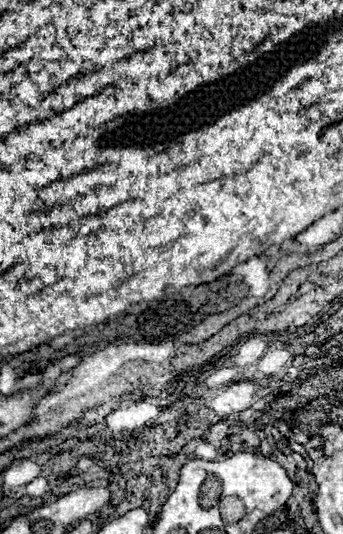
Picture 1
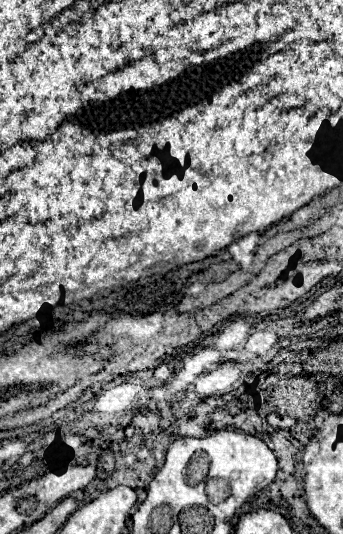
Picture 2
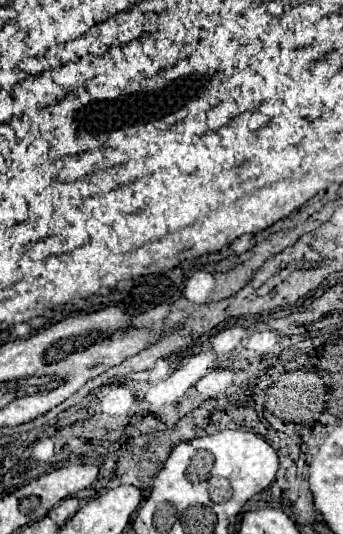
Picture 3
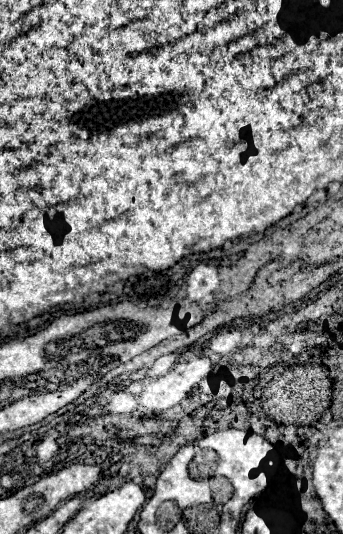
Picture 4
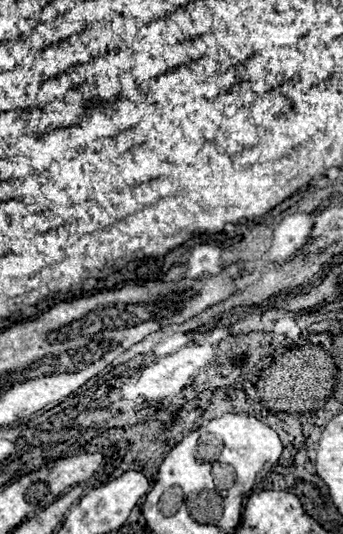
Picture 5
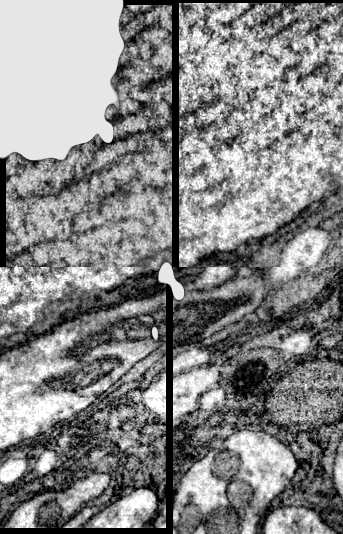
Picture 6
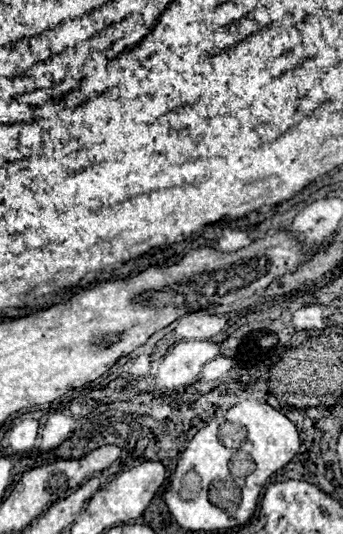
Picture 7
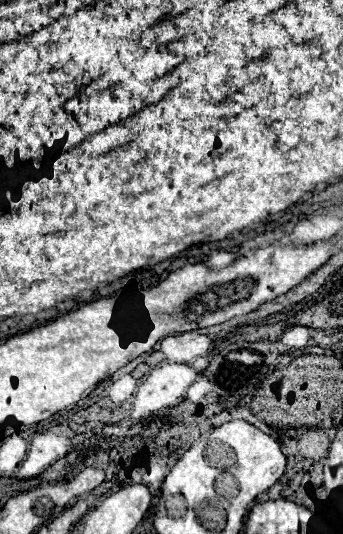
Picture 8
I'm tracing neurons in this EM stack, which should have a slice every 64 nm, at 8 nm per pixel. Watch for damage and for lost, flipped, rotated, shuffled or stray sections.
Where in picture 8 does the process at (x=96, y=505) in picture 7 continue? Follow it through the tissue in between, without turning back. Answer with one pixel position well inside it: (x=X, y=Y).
(x=118, y=515)

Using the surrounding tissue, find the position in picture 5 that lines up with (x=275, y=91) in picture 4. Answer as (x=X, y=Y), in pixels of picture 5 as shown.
(x=272, y=77)

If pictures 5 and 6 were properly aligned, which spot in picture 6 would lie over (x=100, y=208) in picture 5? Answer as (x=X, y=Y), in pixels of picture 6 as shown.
(x=109, y=237)

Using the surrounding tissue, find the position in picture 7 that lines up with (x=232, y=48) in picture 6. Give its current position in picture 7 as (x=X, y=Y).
(x=251, y=16)

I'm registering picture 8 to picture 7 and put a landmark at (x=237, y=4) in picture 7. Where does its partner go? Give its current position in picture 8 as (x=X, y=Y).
(x=219, y=26)

